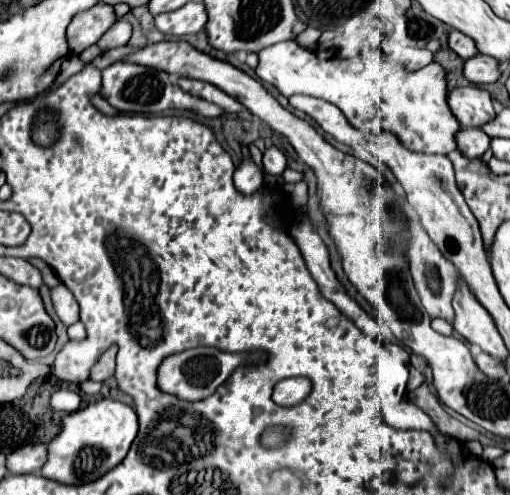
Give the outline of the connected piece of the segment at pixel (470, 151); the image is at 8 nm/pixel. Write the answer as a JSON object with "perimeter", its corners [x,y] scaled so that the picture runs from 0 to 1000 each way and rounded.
{"perimeter":[[[904,259],[892,271],[892,279],[896,279],[896,303],[920,323],[943,319],[963,287],[963,279],[943,259]]]}

